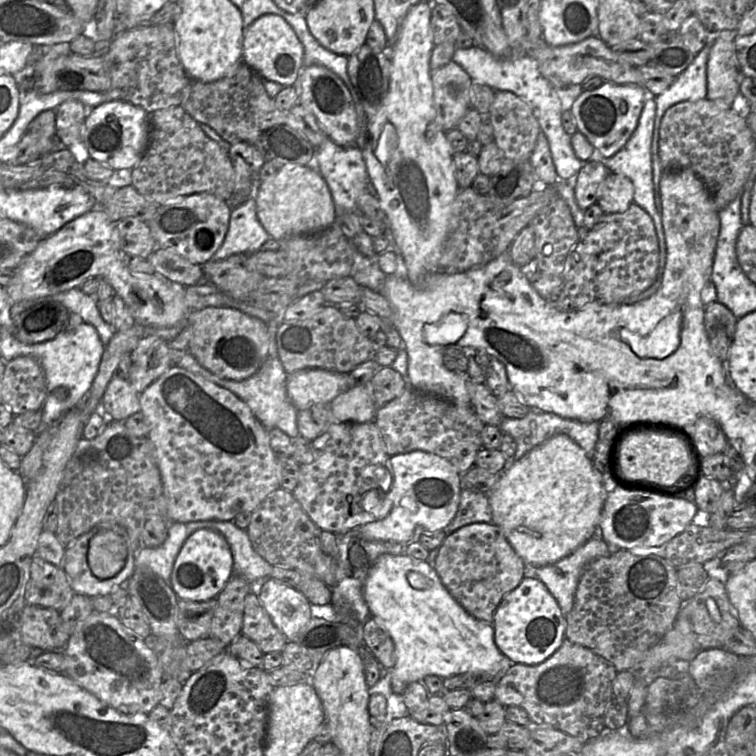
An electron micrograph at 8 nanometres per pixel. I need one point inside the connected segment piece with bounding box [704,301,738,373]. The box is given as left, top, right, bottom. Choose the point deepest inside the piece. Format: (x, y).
(720, 323)

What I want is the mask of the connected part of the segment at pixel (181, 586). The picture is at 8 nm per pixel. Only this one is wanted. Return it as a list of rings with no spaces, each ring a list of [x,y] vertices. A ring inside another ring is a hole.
[[[209,528],[197,529],[184,542],[175,560],[170,586],[179,599],[208,601],[216,598],[233,576],[233,555],[225,537]]]

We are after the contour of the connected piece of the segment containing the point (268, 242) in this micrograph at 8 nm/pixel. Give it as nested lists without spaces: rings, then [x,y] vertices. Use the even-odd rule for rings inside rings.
[[[248,198],[231,210],[225,239],[212,259],[223,260],[234,254],[251,254],[259,250],[278,250],[281,242],[274,240],[263,228],[256,214],[255,198]]]

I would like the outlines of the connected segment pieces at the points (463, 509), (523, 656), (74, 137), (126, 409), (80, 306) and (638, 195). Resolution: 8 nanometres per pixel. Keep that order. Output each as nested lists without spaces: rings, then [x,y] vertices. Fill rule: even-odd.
[[[462,489],[458,510],[452,521],[443,529],[448,536],[472,523],[492,523],[488,494]]]
[[[524,577],[516,588],[503,597],[494,613],[492,625],[497,648],[512,663],[538,665],[552,656],[565,639],[566,620],[559,604],[545,584],[534,578]]]
[[[67,100],[54,110],[56,134],[66,148],[69,149],[73,143],[82,142],[85,119],[93,108],[85,106],[78,100]]]
[[[117,375],[109,381],[101,403],[105,411],[119,422],[124,422],[141,410],[139,394],[128,380],[123,380]]]
[[[77,287],[46,298],[61,303],[78,320],[93,326],[104,346],[109,343],[115,331],[101,317],[95,296],[89,296]]]
[[[648,95],[648,98],[644,102],[644,106],[638,121],[637,128],[635,129],[633,135],[625,144],[625,146],[618,151],[614,156],[603,159],[604,165],[608,168],[610,172],[619,173],[628,177],[634,185],[634,202],[643,208],[653,219],[654,226],[656,229],[656,234],[659,242],[660,249],[660,262],[658,268],[658,274],[655,282],[645,291],[631,295],[623,299],[621,304],[631,305],[636,304],[640,301],[646,300],[652,295],[654,295],[660,288],[662,283],[662,278],[666,266],[666,241],[664,235],[664,229],[662,224],[662,217],[659,214],[655,205],[655,195],[654,195],[654,184],[653,184],[653,165],[652,165],[652,139],[654,131],[656,115],[656,103],[652,96]]]

